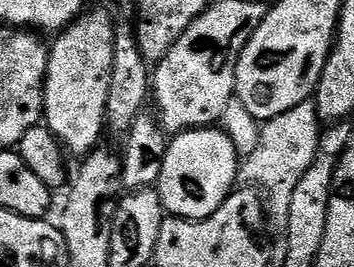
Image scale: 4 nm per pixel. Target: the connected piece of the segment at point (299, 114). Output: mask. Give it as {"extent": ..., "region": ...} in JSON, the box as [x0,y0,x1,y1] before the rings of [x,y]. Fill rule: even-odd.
{"extent":[238,99,322,223],"region":[[[309,99],[298,103],[298,107],[290,107],[290,111],[282,111],[282,115],[274,115],[274,119],[263,122],[259,128],[260,134],[256,137],[256,146],[249,151],[248,157],[246,153],[243,158],[238,177],[245,186],[255,187],[262,194],[267,220],[283,223],[290,215],[290,199],[294,196],[294,187],[298,187],[298,183],[302,183],[302,175],[306,175],[306,171],[310,171],[310,163],[314,163],[314,159],[318,155],[322,122],[316,110],[316,102]]]}

